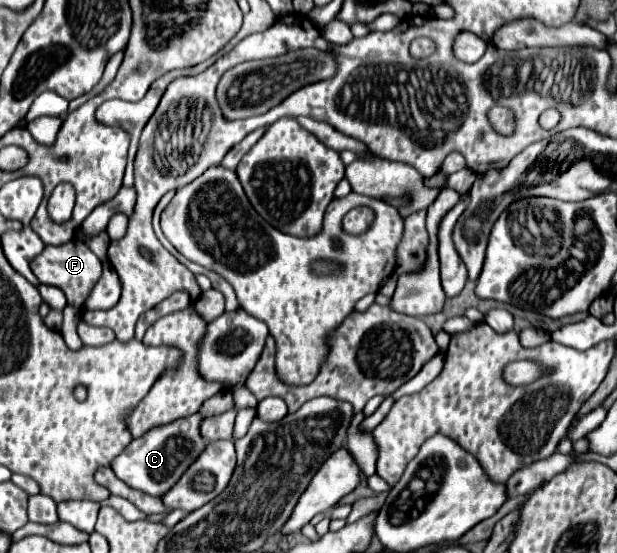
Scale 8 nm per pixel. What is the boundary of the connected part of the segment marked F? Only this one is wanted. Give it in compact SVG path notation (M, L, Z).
M76 239L58 247L46 245L44 251L32 261L32 273L38 277L40 283L62 289L68 299L68 305L80 309L84 303L84 297L88 297L88 293L92 291L92 287L98 283L102 275L102 261L88 249L84 241Z

